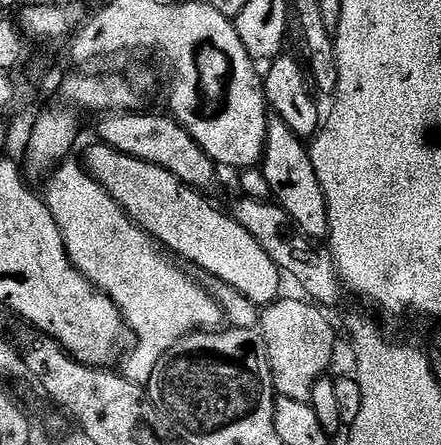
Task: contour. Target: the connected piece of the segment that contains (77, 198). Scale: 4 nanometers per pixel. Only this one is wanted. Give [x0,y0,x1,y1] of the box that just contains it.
[45,162,249,384]

